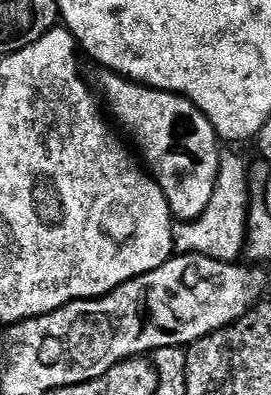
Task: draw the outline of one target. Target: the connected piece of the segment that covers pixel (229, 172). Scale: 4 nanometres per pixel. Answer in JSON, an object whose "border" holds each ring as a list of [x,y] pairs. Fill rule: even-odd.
{"border":[[[222,150],[216,187],[204,213],[194,221],[178,221],[173,227],[174,250],[177,256],[202,254],[217,261],[237,262],[246,243],[246,225],[249,217],[249,166],[238,154]]]}

